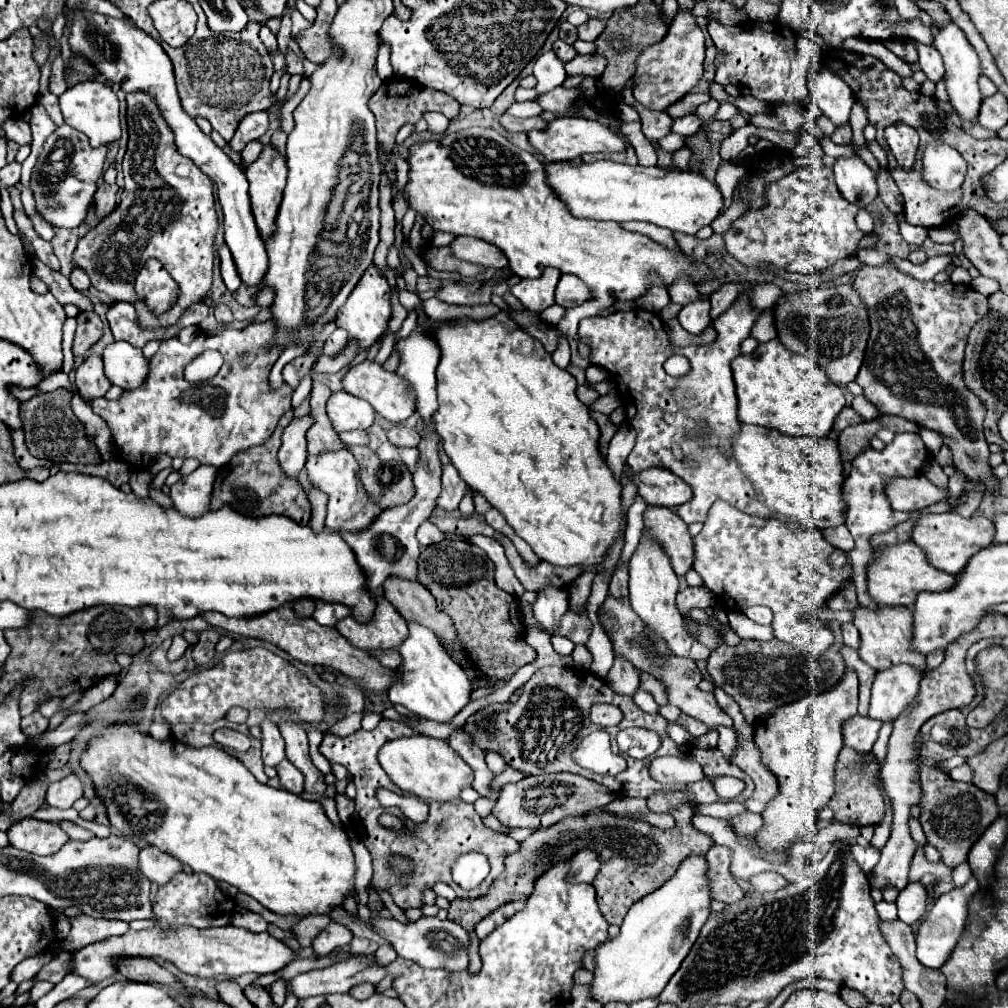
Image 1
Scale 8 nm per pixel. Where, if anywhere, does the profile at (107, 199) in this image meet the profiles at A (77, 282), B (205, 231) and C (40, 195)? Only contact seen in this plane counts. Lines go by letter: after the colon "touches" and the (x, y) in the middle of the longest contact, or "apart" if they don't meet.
A: apart
B: touches (110, 212)
C: touches (94, 194)

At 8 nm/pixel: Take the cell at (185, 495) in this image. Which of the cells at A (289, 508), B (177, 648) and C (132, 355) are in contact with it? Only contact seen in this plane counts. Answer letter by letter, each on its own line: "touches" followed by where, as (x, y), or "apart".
A: touches (212, 488)
B: apart
C: apart

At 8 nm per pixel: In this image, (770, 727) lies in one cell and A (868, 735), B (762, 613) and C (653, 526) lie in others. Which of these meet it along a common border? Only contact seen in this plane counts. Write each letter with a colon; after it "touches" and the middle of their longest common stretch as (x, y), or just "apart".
A: touches (843, 725)
B: apart
C: apart

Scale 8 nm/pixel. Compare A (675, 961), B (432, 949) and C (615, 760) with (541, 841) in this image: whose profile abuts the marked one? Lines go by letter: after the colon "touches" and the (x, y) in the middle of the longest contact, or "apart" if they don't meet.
A: touches (659, 887)
B: touches (459, 924)
C: apart

